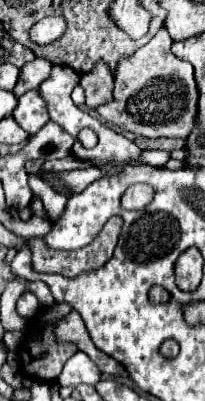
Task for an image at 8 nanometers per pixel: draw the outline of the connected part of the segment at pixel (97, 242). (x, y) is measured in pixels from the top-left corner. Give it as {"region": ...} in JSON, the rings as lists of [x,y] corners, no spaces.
{"region":[[[120,216],[111,217],[98,237],[78,251],[50,249],[42,239],[30,239],[32,267],[40,273],[58,273],[64,277],[78,277],[78,273],[94,271],[112,257],[122,226]]]}

